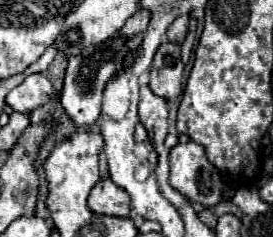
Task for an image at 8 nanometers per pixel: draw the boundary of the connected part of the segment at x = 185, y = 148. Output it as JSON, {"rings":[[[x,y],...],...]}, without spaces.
{"rings":[[[187,141],[177,143],[169,153],[169,183],[191,203],[215,207],[223,199],[221,173],[209,163],[201,145]]]}

